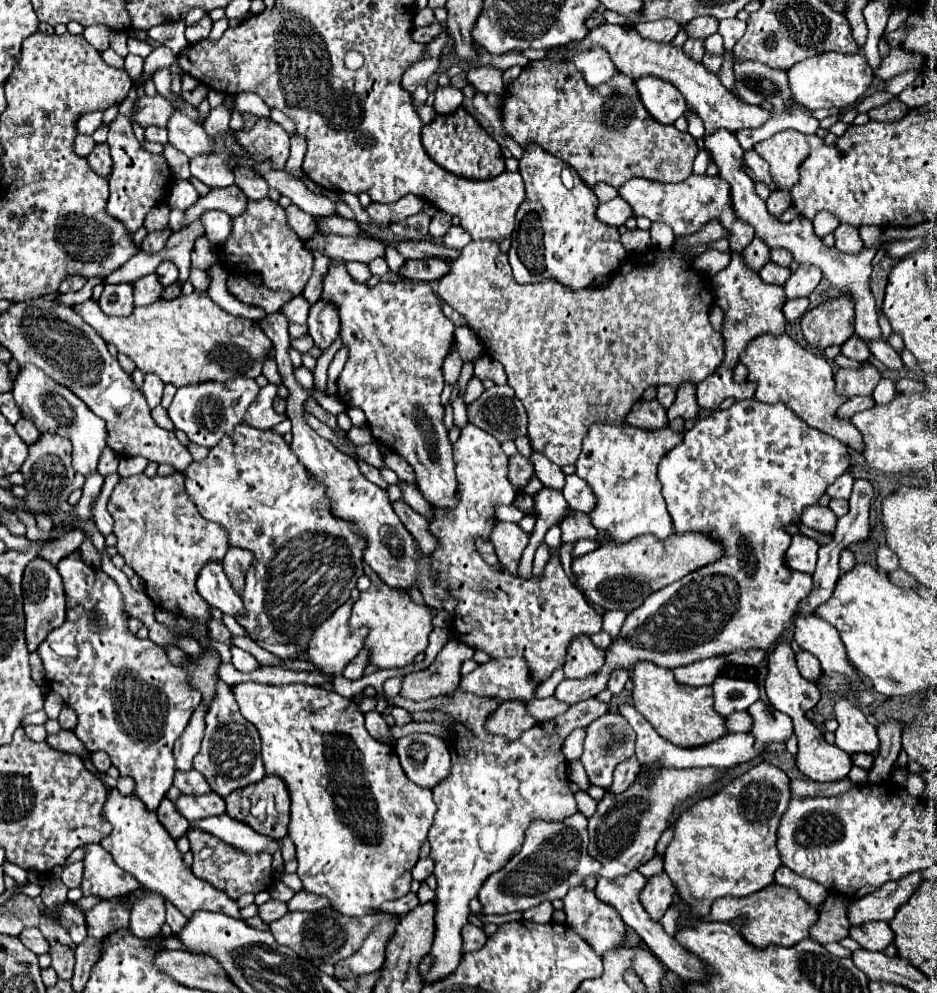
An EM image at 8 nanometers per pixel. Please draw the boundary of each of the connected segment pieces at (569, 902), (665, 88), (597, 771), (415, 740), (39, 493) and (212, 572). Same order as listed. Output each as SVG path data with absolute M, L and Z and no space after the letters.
M584 886L572 888L572 892L568 892L568 896L562 902L564 902L564 912L568 916L566 924L576 934L580 934L594 948L598 956L604 956L610 950L618 950L626 946L626 924L620 920L620 914L610 904L596 900L594 892L588 892Z
M644 76L636 80L636 88L644 108L660 124L674 124L674 120L678 120L688 110L682 92L662 78Z
M606 712L598 720L594 720L586 730L588 730L588 736L584 740L584 754L582 754L580 762L584 764L592 784L602 786L602 788L610 788L614 768L622 760L626 760L628 756L634 754L636 732L632 732L632 726L628 724L628 720L624 720L624 716L620 716L618 712Z
M410 734L398 738L394 748L404 772L424 788L434 788L450 772L450 746L440 736Z
M42 434L34 444L30 444L28 458L20 468L24 476L24 488L26 488L24 502L30 512L46 514L58 510L62 502L68 502L68 496L74 490L84 486L84 476L74 472L70 464L70 454L72 454L72 442L56 434Z
M208 564L208 568L200 572L200 580L196 582L196 588L212 608L218 608L234 618L246 614L242 598L234 592L228 576L222 570L222 564Z

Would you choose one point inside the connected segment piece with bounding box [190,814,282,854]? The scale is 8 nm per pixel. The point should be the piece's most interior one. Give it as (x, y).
(237, 834)

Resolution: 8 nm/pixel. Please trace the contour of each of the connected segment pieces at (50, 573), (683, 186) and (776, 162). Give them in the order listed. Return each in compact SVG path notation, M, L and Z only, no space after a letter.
M34 558L24 570L22 592L24 592L24 612L26 612L26 642L28 650L34 652L40 646L40 642L54 628L62 626L66 620L66 592L58 568L44 558Z
M692 174L692 176L688 176L688 180L674 182L674 184L664 184L664 182L634 176L618 188L618 194L630 204L634 216L646 216L652 222L664 222L664 224L672 226L676 236L692 234L692 232L700 230L700 226L704 222L708 222L712 218L720 218L722 224L728 226L728 230L730 230L728 240L730 240L730 248L734 252L744 250L754 238L752 228L748 228L748 224L742 224L742 220L736 220L732 206L728 204L728 184L724 180L720 180L718 176Z
M784 130L768 140L762 140L754 146L754 150L764 156L770 164L770 174L780 190L790 190L798 180L800 162L814 150L824 144L816 134L800 134L796 130Z

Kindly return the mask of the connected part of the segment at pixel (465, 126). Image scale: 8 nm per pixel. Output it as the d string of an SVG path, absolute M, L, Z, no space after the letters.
M460 106L456 112L442 116L438 114L432 124L422 128L422 144L428 156L444 170L468 178L468 180L490 180L500 176L504 168L504 156L498 142L486 134L486 130Z

